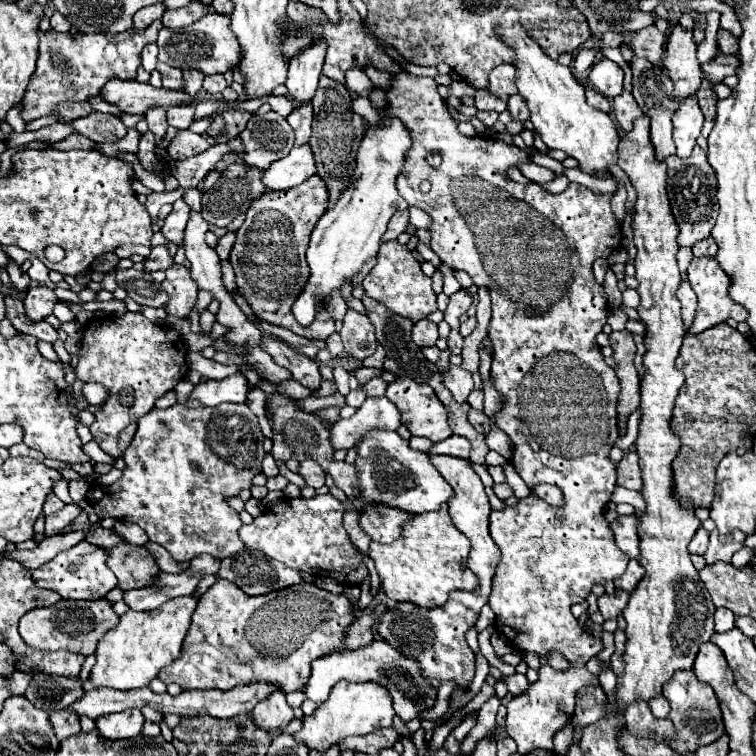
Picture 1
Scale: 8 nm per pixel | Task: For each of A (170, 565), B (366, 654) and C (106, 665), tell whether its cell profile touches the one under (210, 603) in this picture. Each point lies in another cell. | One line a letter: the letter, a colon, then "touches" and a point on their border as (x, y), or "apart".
A: apart
B: touches (316, 659)
C: touches (184, 638)

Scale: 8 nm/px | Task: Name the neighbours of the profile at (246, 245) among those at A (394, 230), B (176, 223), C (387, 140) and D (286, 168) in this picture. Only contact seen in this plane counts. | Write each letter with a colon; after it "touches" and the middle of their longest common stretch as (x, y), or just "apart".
A: apart
B: apart
C: touches (308, 279)
D: touches (291, 187)

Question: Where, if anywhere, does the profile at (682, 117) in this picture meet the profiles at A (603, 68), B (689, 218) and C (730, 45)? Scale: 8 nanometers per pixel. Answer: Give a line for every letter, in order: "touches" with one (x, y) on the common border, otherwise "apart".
A: apart
B: touches (686, 157)
C: apart

